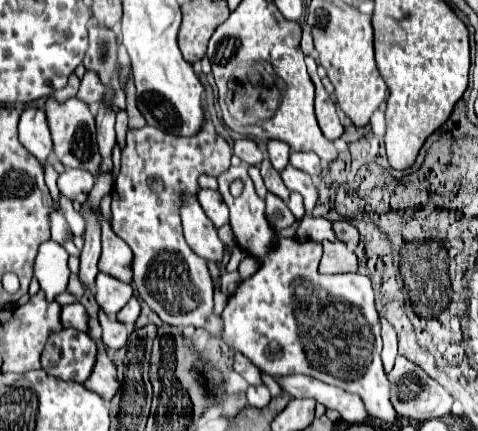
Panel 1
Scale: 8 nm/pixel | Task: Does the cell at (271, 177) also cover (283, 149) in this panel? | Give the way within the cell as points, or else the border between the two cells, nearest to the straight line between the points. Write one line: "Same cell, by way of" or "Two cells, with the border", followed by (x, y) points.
Two cells, with the border (265, 154), (269, 155), (269, 159), (271, 160), (272, 166), (279, 173), (281, 173)

